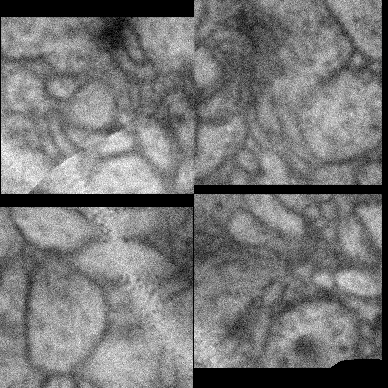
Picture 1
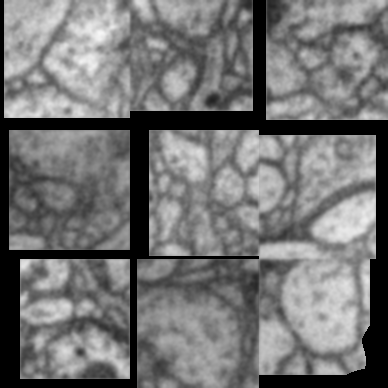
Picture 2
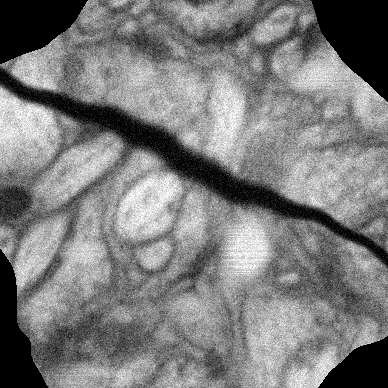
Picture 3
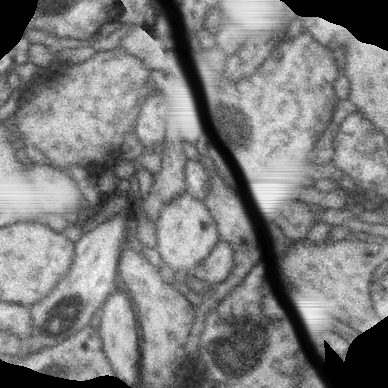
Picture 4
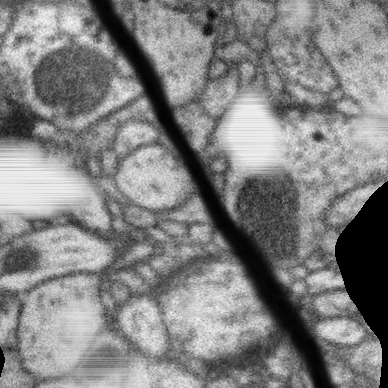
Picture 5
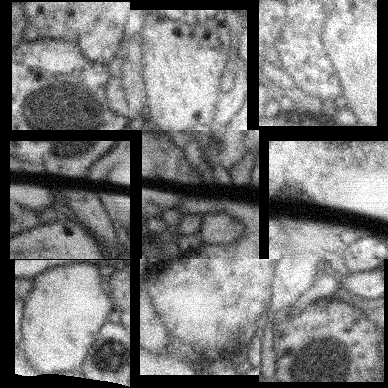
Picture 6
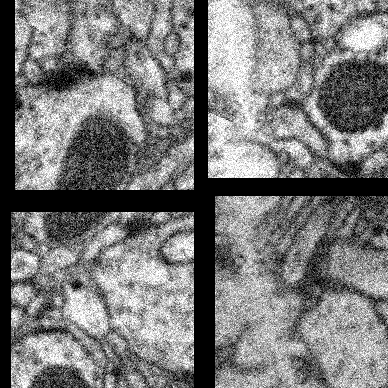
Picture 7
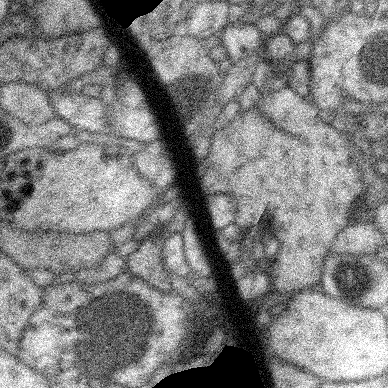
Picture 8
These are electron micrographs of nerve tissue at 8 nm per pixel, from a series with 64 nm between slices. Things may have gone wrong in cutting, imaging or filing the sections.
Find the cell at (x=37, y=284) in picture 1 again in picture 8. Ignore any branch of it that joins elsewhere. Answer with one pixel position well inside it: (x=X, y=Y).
(x=344, y=342)

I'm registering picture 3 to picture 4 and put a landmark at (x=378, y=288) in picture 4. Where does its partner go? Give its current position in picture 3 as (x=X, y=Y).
(x=300, y=356)

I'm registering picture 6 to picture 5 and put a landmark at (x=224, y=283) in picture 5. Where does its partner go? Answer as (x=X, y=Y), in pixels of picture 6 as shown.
(x=210, y=268)

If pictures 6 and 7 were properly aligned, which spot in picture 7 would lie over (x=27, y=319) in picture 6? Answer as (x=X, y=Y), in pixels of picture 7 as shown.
(x=386, y=342)

